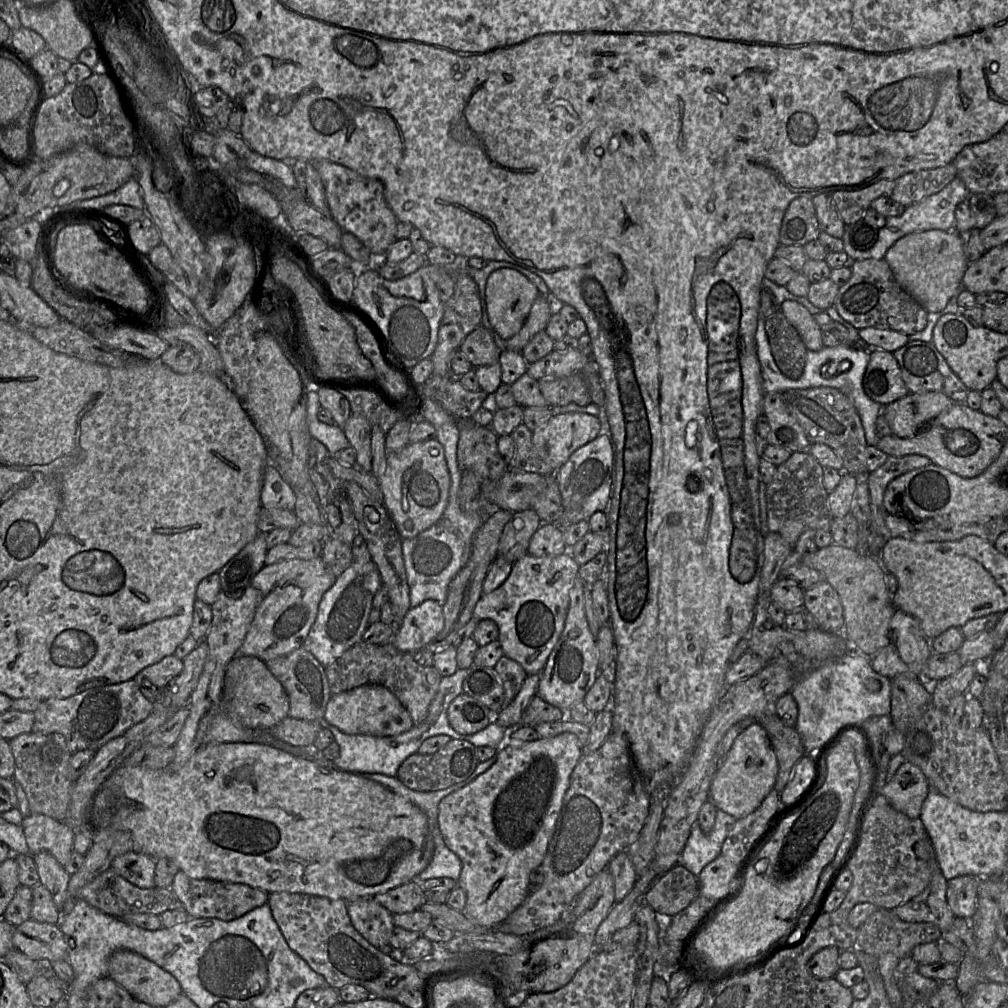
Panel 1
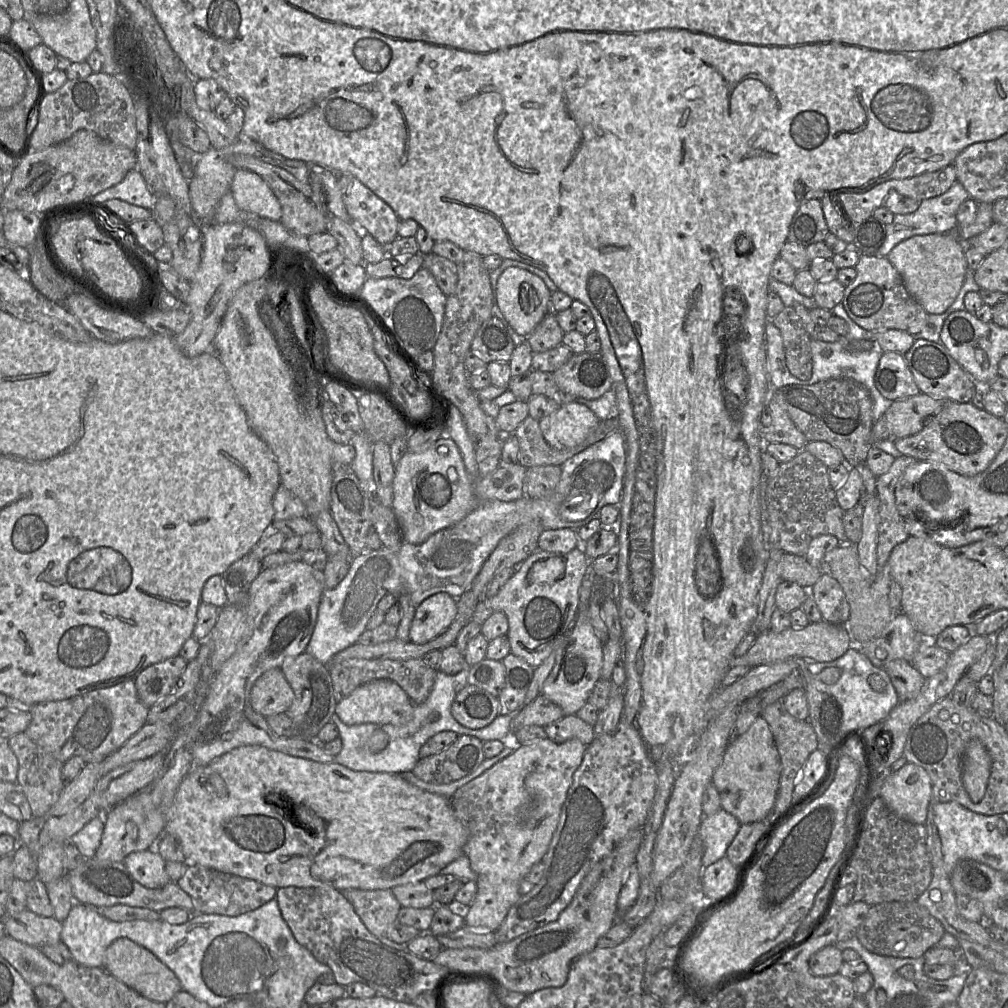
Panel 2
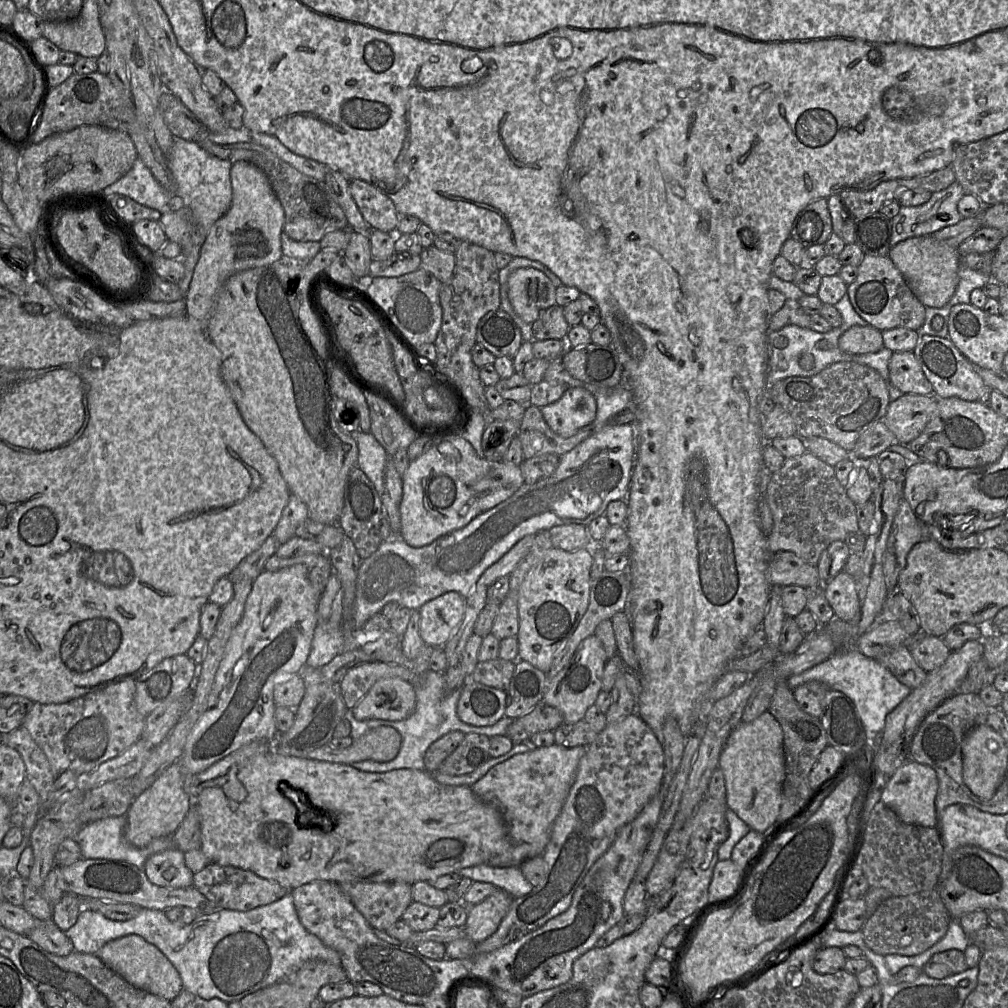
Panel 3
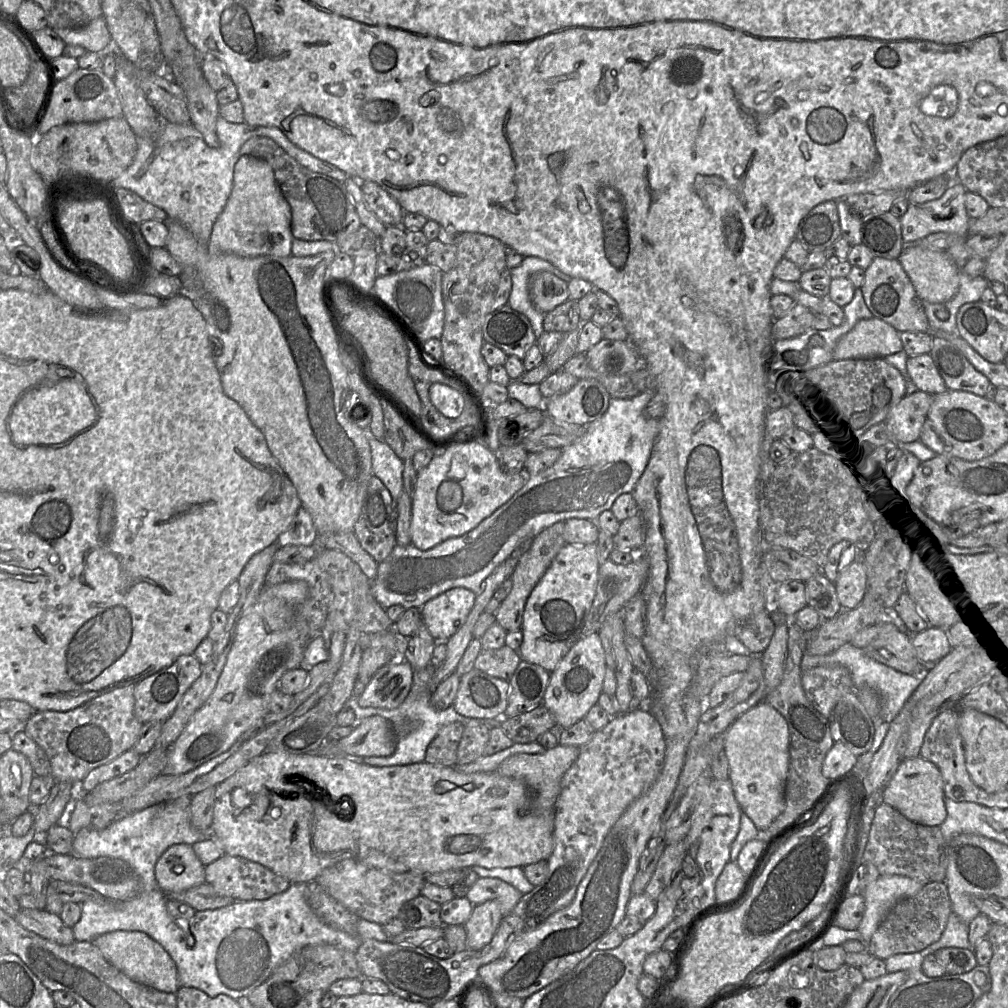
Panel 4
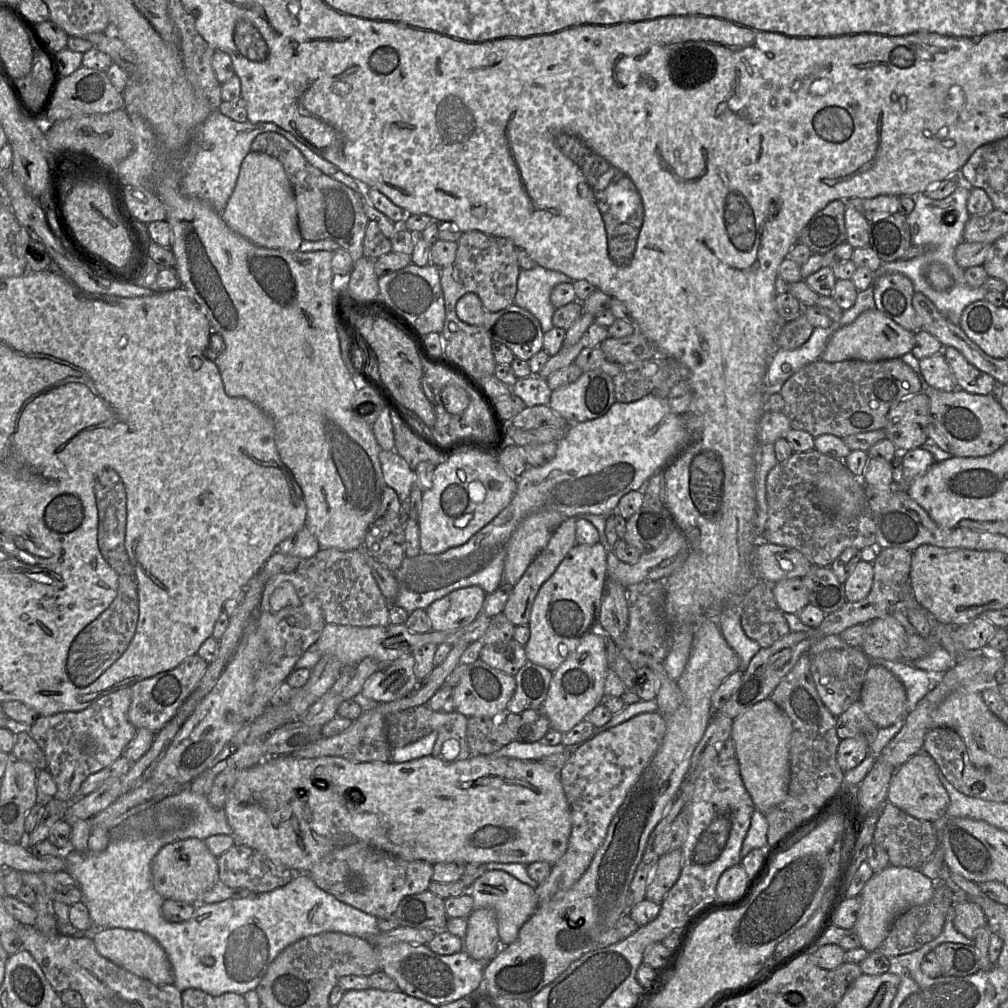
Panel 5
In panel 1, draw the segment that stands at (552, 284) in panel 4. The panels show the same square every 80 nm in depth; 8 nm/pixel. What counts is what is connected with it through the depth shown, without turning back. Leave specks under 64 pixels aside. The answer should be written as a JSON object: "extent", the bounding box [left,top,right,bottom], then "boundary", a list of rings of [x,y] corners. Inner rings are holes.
{"extent":[485,268,539,340],"boundary":[[[511,268],[493,271],[486,282],[485,301],[491,331],[501,340],[508,340],[520,331],[531,307],[539,296],[537,287],[523,274]]]}

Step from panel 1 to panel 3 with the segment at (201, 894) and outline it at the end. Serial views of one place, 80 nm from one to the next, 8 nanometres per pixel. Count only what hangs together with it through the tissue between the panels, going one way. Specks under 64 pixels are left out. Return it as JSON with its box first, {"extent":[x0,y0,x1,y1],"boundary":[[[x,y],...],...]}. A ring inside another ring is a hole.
{"extent":[191,862,289,911],"boundary":[[[213,862],[208,863],[193,875],[191,886],[197,889],[216,909],[236,911],[248,911],[265,906],[282,898],[289,891],[277,882],[261,878],[251,871]]]}

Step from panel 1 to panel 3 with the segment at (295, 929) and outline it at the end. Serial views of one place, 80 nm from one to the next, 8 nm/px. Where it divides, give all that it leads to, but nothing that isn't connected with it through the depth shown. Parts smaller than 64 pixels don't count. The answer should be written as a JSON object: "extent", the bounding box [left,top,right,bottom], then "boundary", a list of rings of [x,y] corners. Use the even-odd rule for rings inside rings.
{"extent":[290,880,471,1005],"boundary":[[[317,880],[290,891],[303,927],[337,951],[347,980],[368,981],[396,1000],[423,1005],[435,998],[447,999],[454,987],[471,975],[471,959],[434,960],[418,953],[413,945],[392,945],[379,939],[365,918],[334,882]]]}

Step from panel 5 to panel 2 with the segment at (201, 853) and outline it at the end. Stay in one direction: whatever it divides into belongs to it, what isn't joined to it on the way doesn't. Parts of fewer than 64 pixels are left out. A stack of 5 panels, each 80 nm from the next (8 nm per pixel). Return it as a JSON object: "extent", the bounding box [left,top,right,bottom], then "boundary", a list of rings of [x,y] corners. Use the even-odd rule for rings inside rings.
{"extent":[123,846,172,888],"boundary":[[[156,846],[127,855],[123,863],[132,877],[145,888],[161,888],[172,883],[165,870],[166,861]]]}

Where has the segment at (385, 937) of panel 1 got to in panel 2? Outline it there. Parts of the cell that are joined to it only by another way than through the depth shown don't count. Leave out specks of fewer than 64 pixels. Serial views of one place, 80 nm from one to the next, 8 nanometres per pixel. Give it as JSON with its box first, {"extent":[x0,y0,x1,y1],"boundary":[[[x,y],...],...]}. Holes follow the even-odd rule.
{"extent":[341,889,402,938],"boundary":[[[346,889],[341,892],[365,927],[377,938],[387,935],[402,908],[391,889]]]}

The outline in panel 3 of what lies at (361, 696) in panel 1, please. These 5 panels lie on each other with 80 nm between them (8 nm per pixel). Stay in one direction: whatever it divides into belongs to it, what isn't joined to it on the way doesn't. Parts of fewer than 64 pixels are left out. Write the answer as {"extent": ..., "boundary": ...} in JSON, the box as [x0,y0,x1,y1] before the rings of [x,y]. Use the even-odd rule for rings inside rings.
{"extent":[350,677,414,720],"boundary":[[[398,677],[381,678],[350,709],[357,720],[401,719],[413,711],[414,686]]]}

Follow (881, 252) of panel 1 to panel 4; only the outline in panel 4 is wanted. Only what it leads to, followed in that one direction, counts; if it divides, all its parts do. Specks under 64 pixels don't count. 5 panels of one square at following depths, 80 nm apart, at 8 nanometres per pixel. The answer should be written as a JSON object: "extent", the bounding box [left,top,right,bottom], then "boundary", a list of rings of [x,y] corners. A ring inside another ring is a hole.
{"extent":[900,170,970,246],"boundary":[[[954,170],[952,183],[941,197],[925,203],[909,203],[907,211],[900,217],[902,239],[905,246],[917,244],[919,240],[937,232],[956,234],[962,238],[969,236],[970,218],[965,208],[966,193],[966,188],[956,180],[956,171]]]}

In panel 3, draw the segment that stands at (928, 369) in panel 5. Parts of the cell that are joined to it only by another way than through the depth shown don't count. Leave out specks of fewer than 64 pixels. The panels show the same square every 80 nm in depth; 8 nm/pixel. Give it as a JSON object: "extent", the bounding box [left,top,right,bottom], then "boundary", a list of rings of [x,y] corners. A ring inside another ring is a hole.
{"extent":[889,352,933,395],"boundary":[[[894,352],[889,362],[889,383],[901,394],[933,395],[913,352]]]}

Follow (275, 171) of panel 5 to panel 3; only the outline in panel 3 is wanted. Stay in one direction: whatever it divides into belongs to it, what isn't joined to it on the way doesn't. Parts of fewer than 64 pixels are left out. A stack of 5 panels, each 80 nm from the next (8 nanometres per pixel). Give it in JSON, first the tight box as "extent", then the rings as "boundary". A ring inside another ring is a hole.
{"extent":[183,160,285,328],"boundary":[[[240,160],[231,167],[232,202],[229,210],[211,227],[202,246],[201,254],[190,288],[183,299],[187,316],[207,328],[216,295],[235,273],[272,264],[283,257],[281,233],[285,211],[265,172],[248,161]]]}

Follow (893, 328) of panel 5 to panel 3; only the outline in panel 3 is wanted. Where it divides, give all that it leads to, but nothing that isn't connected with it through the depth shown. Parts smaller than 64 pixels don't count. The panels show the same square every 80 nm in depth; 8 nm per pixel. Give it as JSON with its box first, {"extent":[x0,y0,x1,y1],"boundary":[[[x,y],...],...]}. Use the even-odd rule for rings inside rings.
{"extent":[839,324,884,355],"boundary":[[[869,324],[853,326],[840,338],[839,348],[843,353],[851,355],[876,353],[884,348],[883,334]]]}

